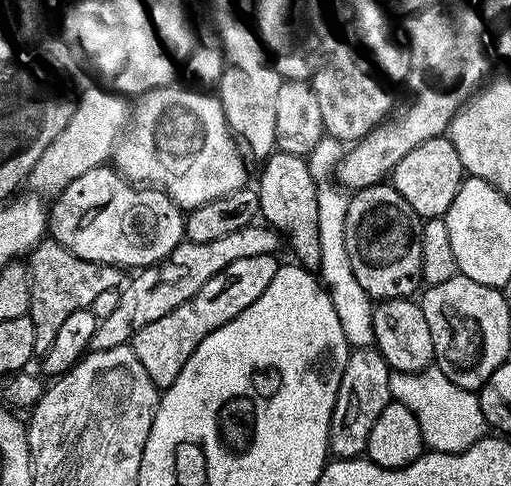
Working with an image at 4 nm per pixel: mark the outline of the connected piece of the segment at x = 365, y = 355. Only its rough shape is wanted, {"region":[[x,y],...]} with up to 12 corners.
{"region":[[354,347],[339,381],[329,453],[366,454],[391,402],[391,368]]}

